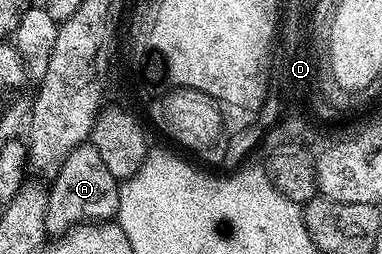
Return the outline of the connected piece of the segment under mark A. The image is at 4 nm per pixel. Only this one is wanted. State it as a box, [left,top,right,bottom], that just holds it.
[44,143,121,238]

